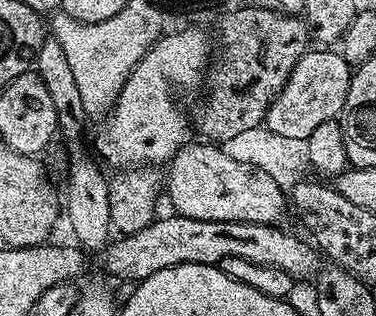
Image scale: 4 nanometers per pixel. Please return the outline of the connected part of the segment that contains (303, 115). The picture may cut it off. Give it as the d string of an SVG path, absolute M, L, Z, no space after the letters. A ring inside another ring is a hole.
M311 48L303 54L301 60L297 62L285 88L273 100L273 104L267 113L265 126L280 136L289 136L306 139L313 132L313 128L318 128L320 124L336 121L343 113L345 96L351 87L351 76L353 67L351 63L343 59L343 55L335 48Z

